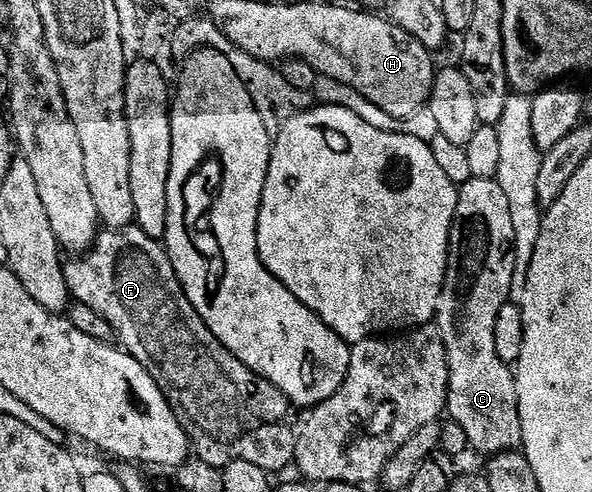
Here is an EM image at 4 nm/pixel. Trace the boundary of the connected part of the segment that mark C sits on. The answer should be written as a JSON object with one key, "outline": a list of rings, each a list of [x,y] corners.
{"outline":[[[471,179],[459,189],[458,208],[449,235],[449,265],[437,303],[435,327],[443,338],[449,363],[448,419],[463,428],[473,452],[482,452],[485,458],[492,458],[501,452],[521,448],[517,378],[514,369],[510,365],[508,368],[497,353],[497,319],[505,304],[510,303],[511,278],[515,274],[515,226],[511,226],[511,206],[507,206],[507,194],[503,194],[503,186],[499,186],[496,179]]]}

